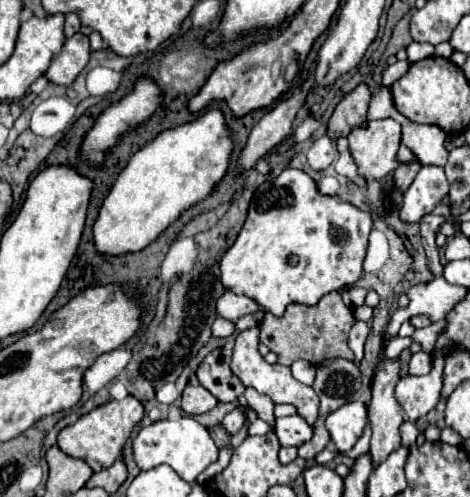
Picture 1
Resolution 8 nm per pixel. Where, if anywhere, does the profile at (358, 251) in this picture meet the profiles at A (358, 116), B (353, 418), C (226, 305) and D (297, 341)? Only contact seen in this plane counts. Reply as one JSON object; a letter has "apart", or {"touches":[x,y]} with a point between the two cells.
{"A":"apart","B":"apart","C":{"touches":[245,296]},"D":{"touches":[301,304]}}

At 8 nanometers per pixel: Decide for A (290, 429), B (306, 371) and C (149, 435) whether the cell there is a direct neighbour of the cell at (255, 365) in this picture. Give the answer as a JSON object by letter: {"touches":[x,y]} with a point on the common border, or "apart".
{"A":{"touches":[304,419]},"B":{"touches":[296,379]},"C":"apart"}

